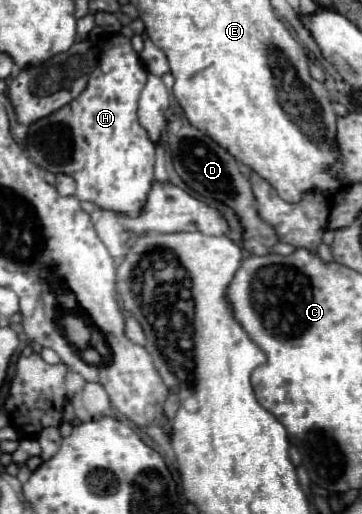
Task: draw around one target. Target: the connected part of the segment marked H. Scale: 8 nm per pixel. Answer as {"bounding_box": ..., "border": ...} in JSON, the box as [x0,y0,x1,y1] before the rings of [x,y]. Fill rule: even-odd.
{"bounding_box":[25,36,155,216],"border":[[[113,36],[101,52],[89,84],[77,100],[29,126],[25,150],[29,158],[53,172],[69,174],[77,182],[75,196],[95,202],[103,210],[137,216],[153,186],[155,146],[137,120],[137,100],[145,86],[147,70],[131,48],[129,38]]]}

